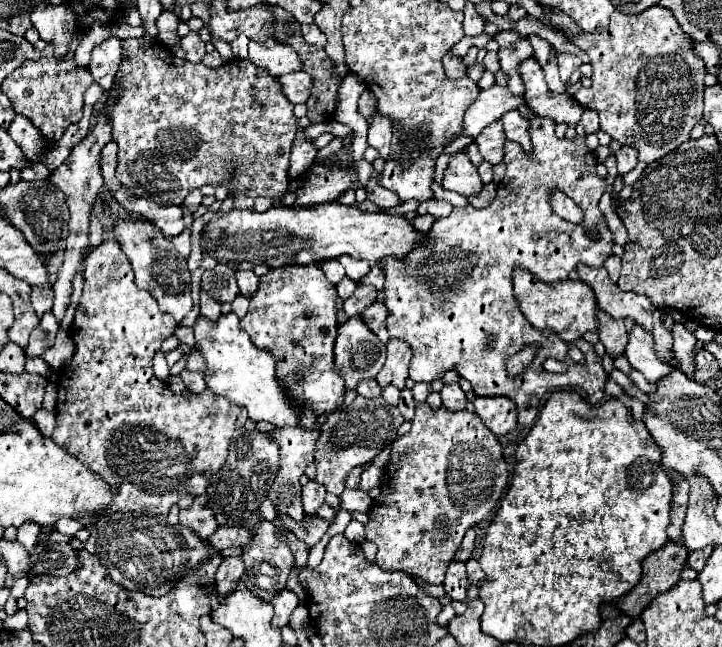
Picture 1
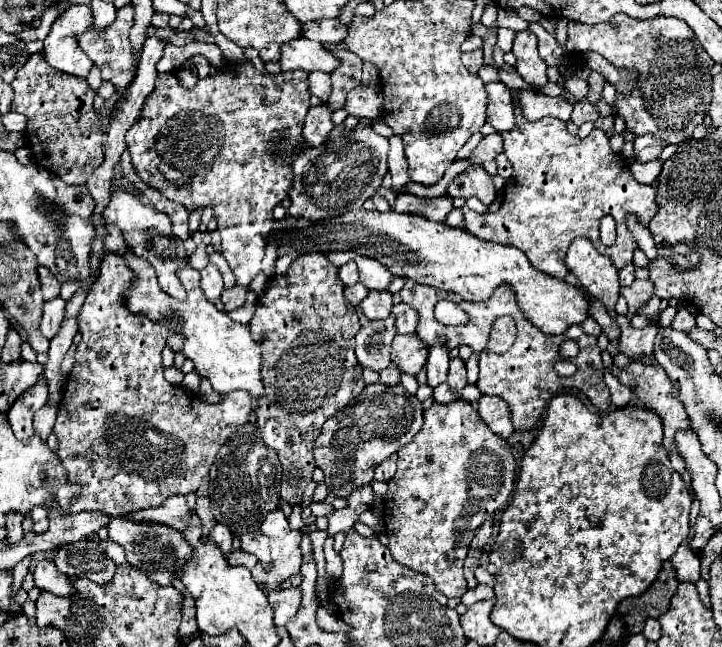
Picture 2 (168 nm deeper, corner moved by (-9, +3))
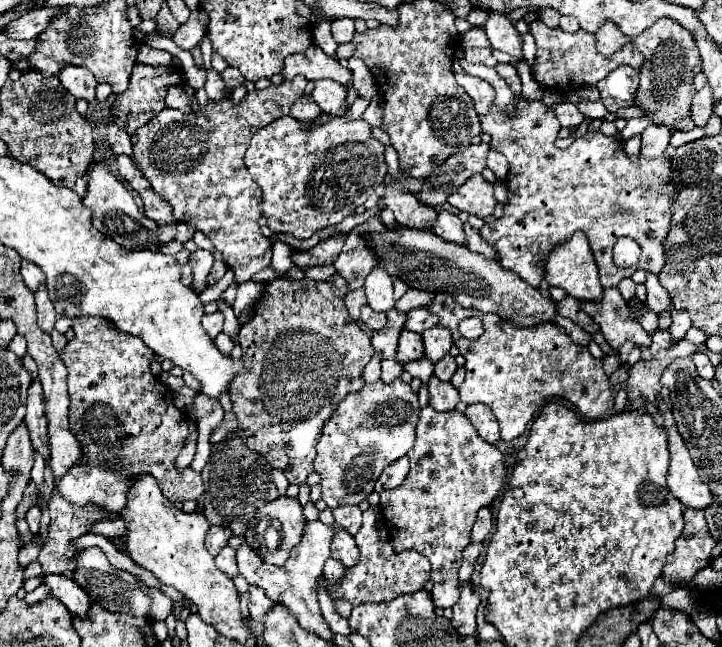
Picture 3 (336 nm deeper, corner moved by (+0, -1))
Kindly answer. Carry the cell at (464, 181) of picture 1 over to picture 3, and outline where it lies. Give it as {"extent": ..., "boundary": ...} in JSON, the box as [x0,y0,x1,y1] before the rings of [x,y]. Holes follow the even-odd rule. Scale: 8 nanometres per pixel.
{"extent":[447,173,497,219],"boundary":[[[479,173],[473,175],[469,181],[465,181],[453,195],[449,195],[447,201],[459,211],[475,213],[481,219],[493,215],[497,203],[493,195],[493,185],[487,183]]]}

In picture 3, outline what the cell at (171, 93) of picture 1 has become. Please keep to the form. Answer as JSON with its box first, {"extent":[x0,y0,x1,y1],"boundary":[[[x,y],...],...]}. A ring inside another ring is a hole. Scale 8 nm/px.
{"extent":[131,77,307,283],"boundary":[[[295,77],[293,81],[283,81],[281,85],[269,85],[267,89],[247,91],[241,103],[235,103],[231,97],[223,97],[221,101],[207,101],[205,107],[197,111],[183,113],[173,107],[165,107],[153,121],[145,127],[139,127],[131,135],[133,143],[133,163],[143,173],[143,177],[151,183],[155,193],[169,201],[175,211],[175,219],[193,229],[199,229],[211,239],[215,249],[223,255],[227,269],[233,271],[235,283],[249,281],[255,273],[269,267],[271,261],[271,241],[261,233],[261,189],[253,183],[249,169],[245,167],[245,151],[255,131],[289,115],[293,103],[303,95],[307,81],[303,77]]]}

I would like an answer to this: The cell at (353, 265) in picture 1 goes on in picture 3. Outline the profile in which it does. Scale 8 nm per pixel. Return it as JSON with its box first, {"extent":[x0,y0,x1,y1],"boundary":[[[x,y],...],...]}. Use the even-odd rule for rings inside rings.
{"extent":[365,267,395,311],"boundary":[[[375,267],[367,279],[365,279],[365,295],[367,295],[367,303],[371,309],[375,311],[389,311],[395,305],[395,297],[393,297],[393,281],[387,275],[385,269]]]}

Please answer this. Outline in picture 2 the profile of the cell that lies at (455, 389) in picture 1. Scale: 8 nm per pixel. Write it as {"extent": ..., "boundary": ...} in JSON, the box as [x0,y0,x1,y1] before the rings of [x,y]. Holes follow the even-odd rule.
{"extent":[448,357,466,393],"boundary":[[[454,357],[450,361],[450,373],[448,373],[448,385],[454,393],[462,391],[462,387],[466,385],[466,367],[464,361],[460,357]]]}

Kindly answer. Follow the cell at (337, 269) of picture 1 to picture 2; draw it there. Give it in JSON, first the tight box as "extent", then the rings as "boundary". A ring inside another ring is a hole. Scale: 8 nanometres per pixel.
{"extent":[340,261,358,285],"boundary":[[[348,261],[346,265],[340,267],[340,281],[344,285],[354,285],[358,283],[358,267],[354,261]]]}

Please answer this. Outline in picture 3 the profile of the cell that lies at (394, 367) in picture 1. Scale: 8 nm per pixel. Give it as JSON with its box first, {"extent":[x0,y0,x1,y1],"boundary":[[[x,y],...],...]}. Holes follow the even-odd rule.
{"extent":[395,331,423,365],"boundary":[[[403,331],[399,337],[399,347],[397,347],[397,355],[395,361],[399,361],[401,365],[421,359],[423,357],[423,339],[419,333],[413,331]]]}

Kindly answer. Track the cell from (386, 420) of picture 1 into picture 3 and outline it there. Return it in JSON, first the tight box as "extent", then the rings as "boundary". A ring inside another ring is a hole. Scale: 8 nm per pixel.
{"extent":[313,379,417,509],"boundary":[[[395,379],[389,385],[377,381],[361,387],[357,393],[349,393],[323,425],[313,463],[315,471],[321,475],[321,499],[327,507],[335,509],[339,505],[357,505],[367,499],[383,467],[411,451],[415,443],[417,419],[417,393],[413,393],[401,379]]]}

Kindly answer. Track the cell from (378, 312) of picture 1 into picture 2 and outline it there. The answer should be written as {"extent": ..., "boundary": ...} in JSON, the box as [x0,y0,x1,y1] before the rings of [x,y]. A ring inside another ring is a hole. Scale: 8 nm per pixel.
{"extent":[392,303,418,333],"boundary":[[[406,303],[394,305],[392,313],[396,315],[396,329],[398,329],[398,333],[414,333],[416,331],[418,313],[414,309],[410,309]]]}

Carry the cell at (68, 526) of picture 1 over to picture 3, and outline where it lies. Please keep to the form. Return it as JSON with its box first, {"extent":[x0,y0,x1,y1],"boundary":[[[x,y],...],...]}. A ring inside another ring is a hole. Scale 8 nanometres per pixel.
{"extent":[55,317,203,513],"boundary":[[[77,317],[73,319],[75,339],[71,339],[61,351],[61,359],[67,367],[67,385],[69,385],[69,429],[81,441],[83,459],[75,463],[65,477],[55,481],[57,493],[73,503],[85,505],[93,503],[109,513],[121,513],[127,503],[127,491],[133,485],[133,479],[141,473],[153,475],[159,483],[159,489],[169,501],[189,501],[199,499],[203,493],[201,473],[195,473],[191,467],[177,469],[175,459],[187,443],[189,437],[189,419],[187,415],[173,405],[173,393],[167,391],[161,381],[151,373],[151,361],[155,359],[153,351],[141,343],[135,335],[125,335],[111,327],[103,317]]]}

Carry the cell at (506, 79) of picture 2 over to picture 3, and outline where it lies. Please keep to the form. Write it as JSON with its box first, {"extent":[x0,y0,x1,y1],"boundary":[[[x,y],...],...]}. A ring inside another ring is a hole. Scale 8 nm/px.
{"extent":[576,101,608,119],"boundary":[[[602,101],[599,103],[585,103],[581,102],[576,104],[578,110],[591,119],[603,119],[608,113],[607,109],[603,105]]]}

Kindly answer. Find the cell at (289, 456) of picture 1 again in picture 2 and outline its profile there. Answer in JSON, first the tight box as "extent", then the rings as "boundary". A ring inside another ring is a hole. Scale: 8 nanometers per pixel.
{"extent":[250,253,364,505],"boundary":[[[322,253],[300,255],[284,275],[274,275],[268,281],[268,289],[256,301],[256,313],[252,317],[250,333],[256,343],[262,345],[262,381],[266,393],[258,399],[256,425],[262,433],[266,447],[272,447],[282,463],[282,497],[292,505],[300,505],[304,487],[312,481],[314,471],[314,441],[318,439],[326,419],[334,417],[364,387],[362,367],[354,355],[354,337],[360,331],[360,319],[356,309],[346,303],[344,285],[338,279],[338,267],[334,267]],[[292,409],[316,409],[312,413],[294,413]]]}

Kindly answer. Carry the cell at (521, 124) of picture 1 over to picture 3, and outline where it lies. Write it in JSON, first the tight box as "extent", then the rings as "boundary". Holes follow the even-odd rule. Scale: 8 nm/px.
{"extent":[455,73,495,117],"boundary":[[[459,73],[455,75],[457,83],[467,91],[467,95],[473,99],[473,105],[475,105],[475,111],[479,117],[485,117],[493,105],[493,99],[495,99],[495,91],[489,83],[485,83],[483,79],[477,79],[477,77],[471,77],[467,73]]]}

